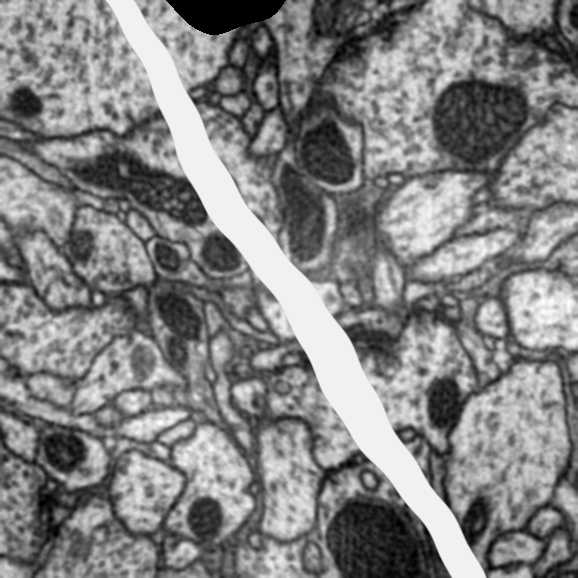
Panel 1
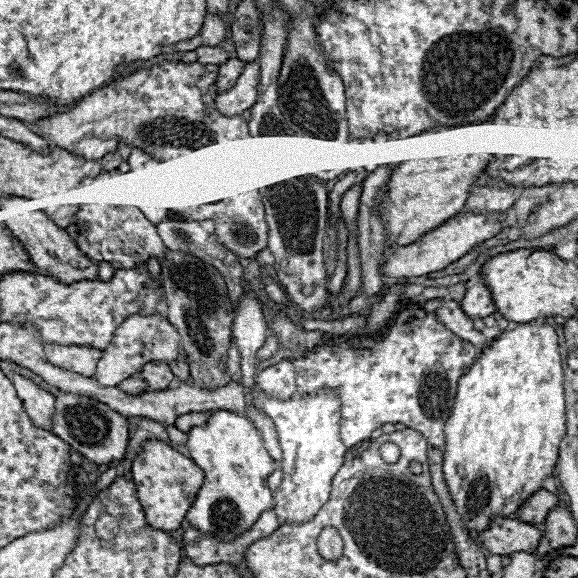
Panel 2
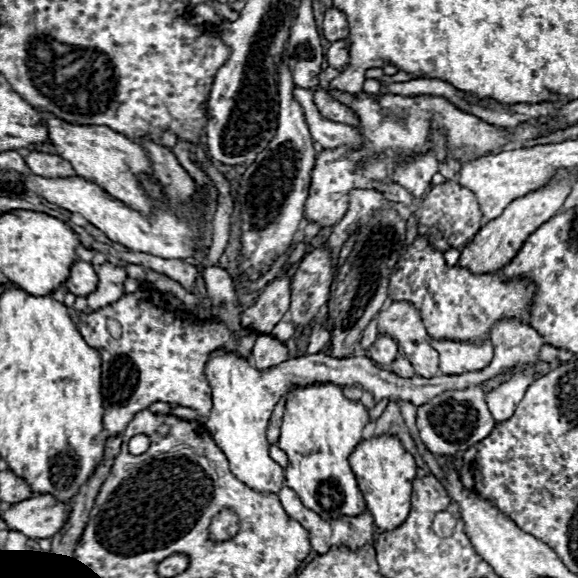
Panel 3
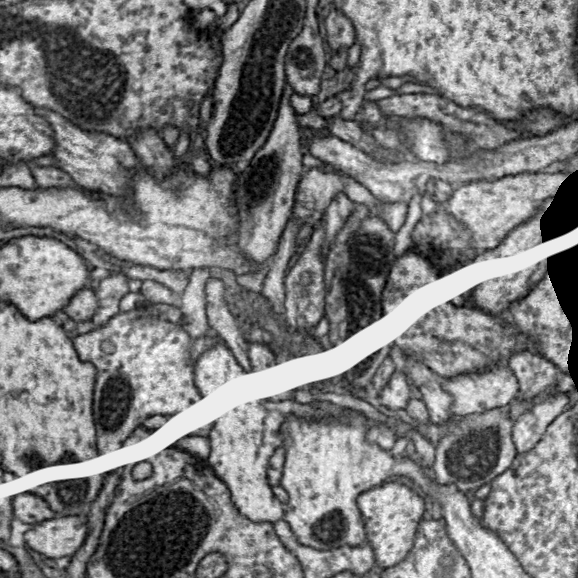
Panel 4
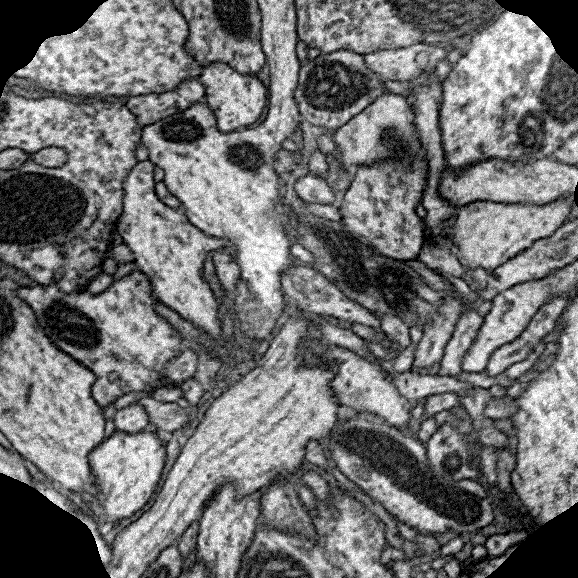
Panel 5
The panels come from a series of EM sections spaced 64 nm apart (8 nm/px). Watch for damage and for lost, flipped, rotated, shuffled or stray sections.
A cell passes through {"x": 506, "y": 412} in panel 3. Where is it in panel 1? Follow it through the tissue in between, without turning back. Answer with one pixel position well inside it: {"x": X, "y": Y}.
{"x": 20, "y": 439}

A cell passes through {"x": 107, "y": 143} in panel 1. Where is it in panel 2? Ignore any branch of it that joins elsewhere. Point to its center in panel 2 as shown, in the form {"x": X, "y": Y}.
{"x": 168, "y": 108}

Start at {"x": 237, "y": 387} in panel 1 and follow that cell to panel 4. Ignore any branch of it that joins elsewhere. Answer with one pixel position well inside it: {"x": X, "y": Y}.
{"x": 263, "y": 359}

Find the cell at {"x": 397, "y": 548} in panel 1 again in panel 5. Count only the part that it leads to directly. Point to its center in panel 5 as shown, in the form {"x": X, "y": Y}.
{"x": 24, "y": 212}

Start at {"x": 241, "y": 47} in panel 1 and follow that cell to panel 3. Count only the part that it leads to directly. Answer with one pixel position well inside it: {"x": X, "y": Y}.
{"x": 335, "y": 27}

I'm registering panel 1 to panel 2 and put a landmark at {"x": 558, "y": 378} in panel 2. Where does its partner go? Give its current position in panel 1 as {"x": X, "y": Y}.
{"x": 562, "y": 407}

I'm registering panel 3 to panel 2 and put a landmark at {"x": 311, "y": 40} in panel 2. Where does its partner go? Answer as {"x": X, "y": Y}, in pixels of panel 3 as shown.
{"x": 241, "y": 60}

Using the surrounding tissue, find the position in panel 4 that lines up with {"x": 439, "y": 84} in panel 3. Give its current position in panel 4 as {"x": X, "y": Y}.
{"x": 435, "y": 100}

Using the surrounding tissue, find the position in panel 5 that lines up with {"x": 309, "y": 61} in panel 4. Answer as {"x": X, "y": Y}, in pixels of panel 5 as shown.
{"x": 457, "y": 451}

